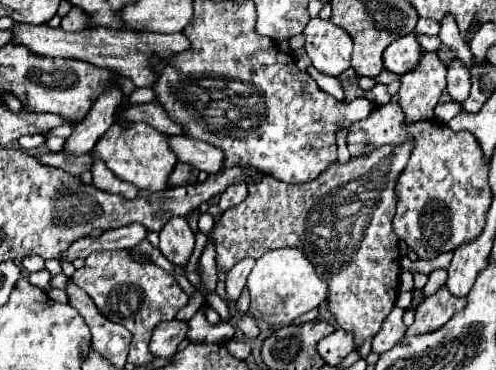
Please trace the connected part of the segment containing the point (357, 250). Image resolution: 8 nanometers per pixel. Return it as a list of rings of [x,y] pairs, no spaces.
[[[408,138],[398,146],[380,146],[372,152],[360,154],[358,158],[350,156],[348,162],[334,160],[316,180],[302,184],[286,184],[272,176],[262,176],[260,182],[248,180],[248,198],[228,208],[220,222],[214,224],[208,234],[210,242],[216,248],[218,270],[228,272],[234,264],[244,258],[260,258],[266,250],[290,246],[306,254],[306,258],[316,266],[320,278],[328,284],[328,310],[336,318],[336,326],[354,336],[356,348],[360,348],[368,338],[376,336],[384,318],[390,314],[396,296],[398,296],[398,236],[392,228],[394,210],[398,204],[396,198],[396,180],[410,160],[414,140]]]

